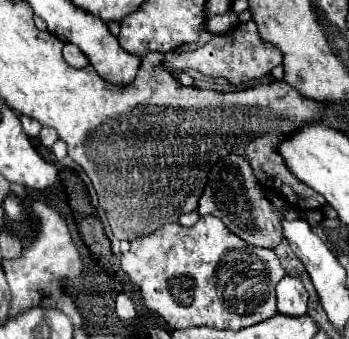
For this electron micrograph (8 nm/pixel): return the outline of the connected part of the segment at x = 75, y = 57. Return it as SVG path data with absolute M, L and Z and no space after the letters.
M64 44L62 56L64 56L64 60L66 60L72 68L86 68L86 66L88 66L88 58L86 58L86 56L82 54L82 50L76 48L74 44Z

